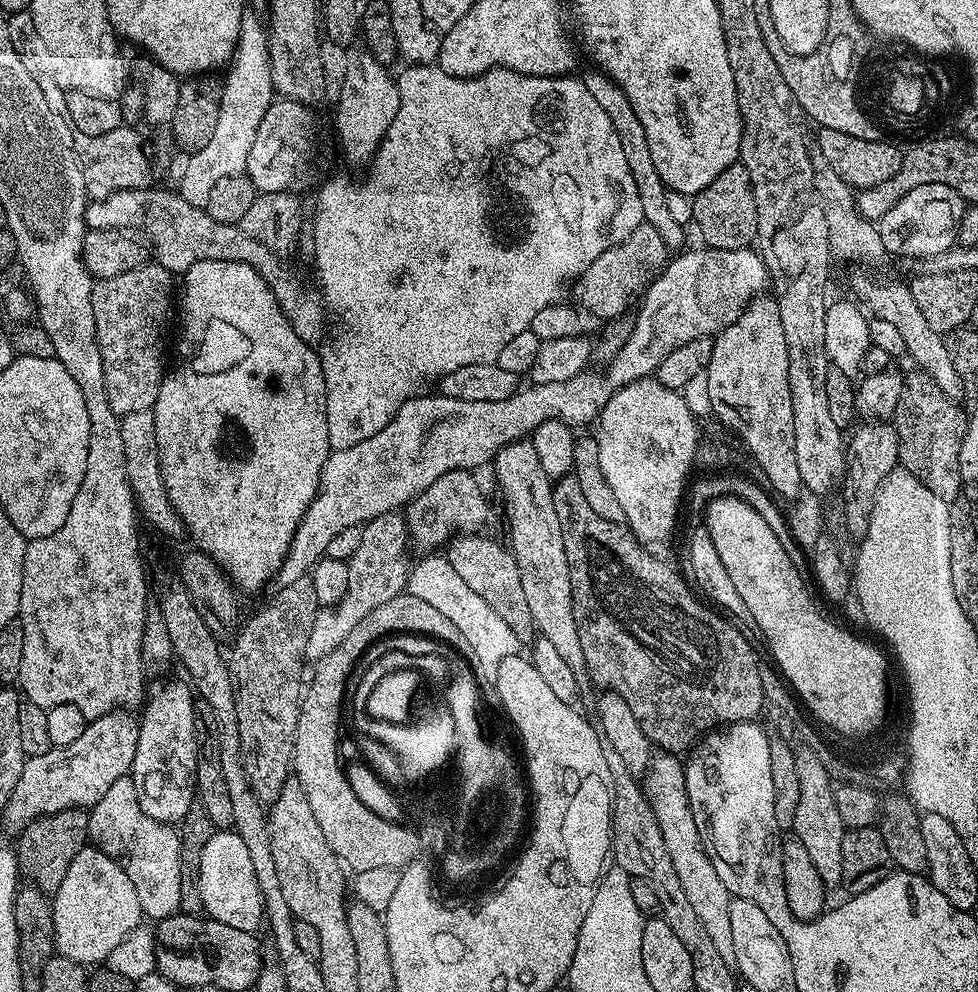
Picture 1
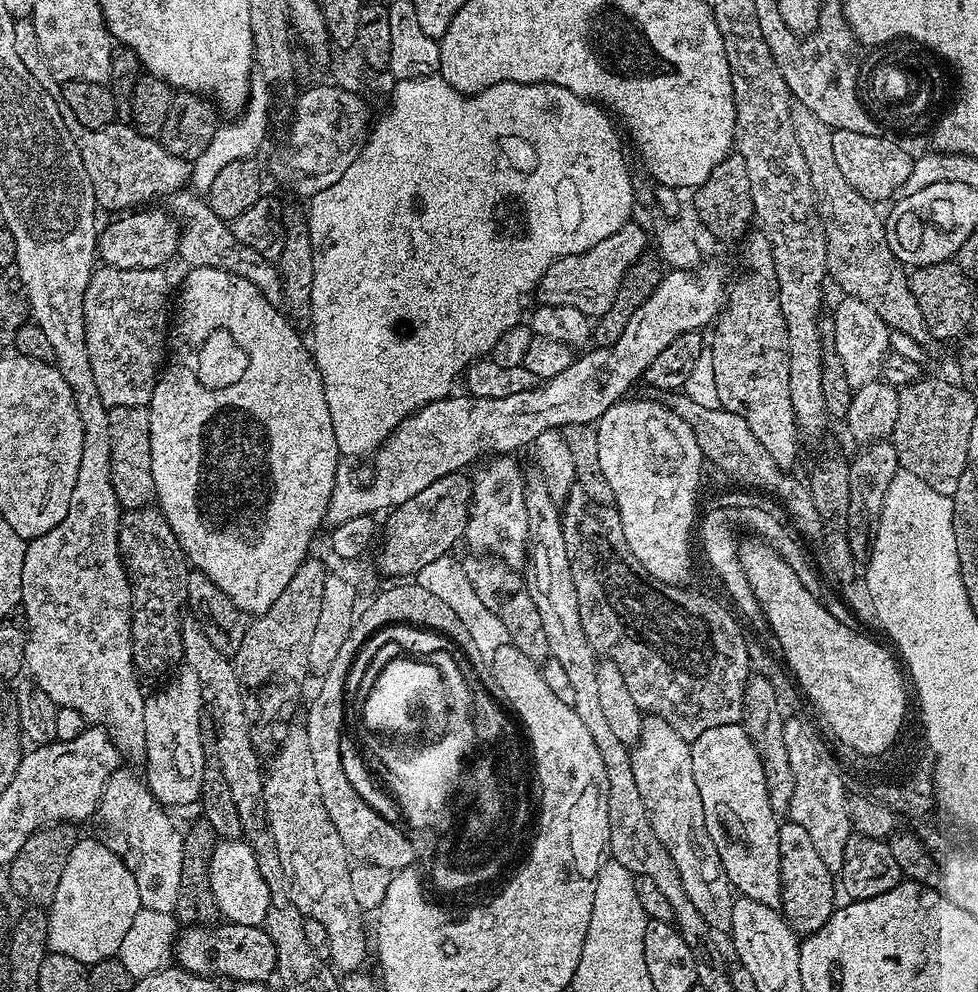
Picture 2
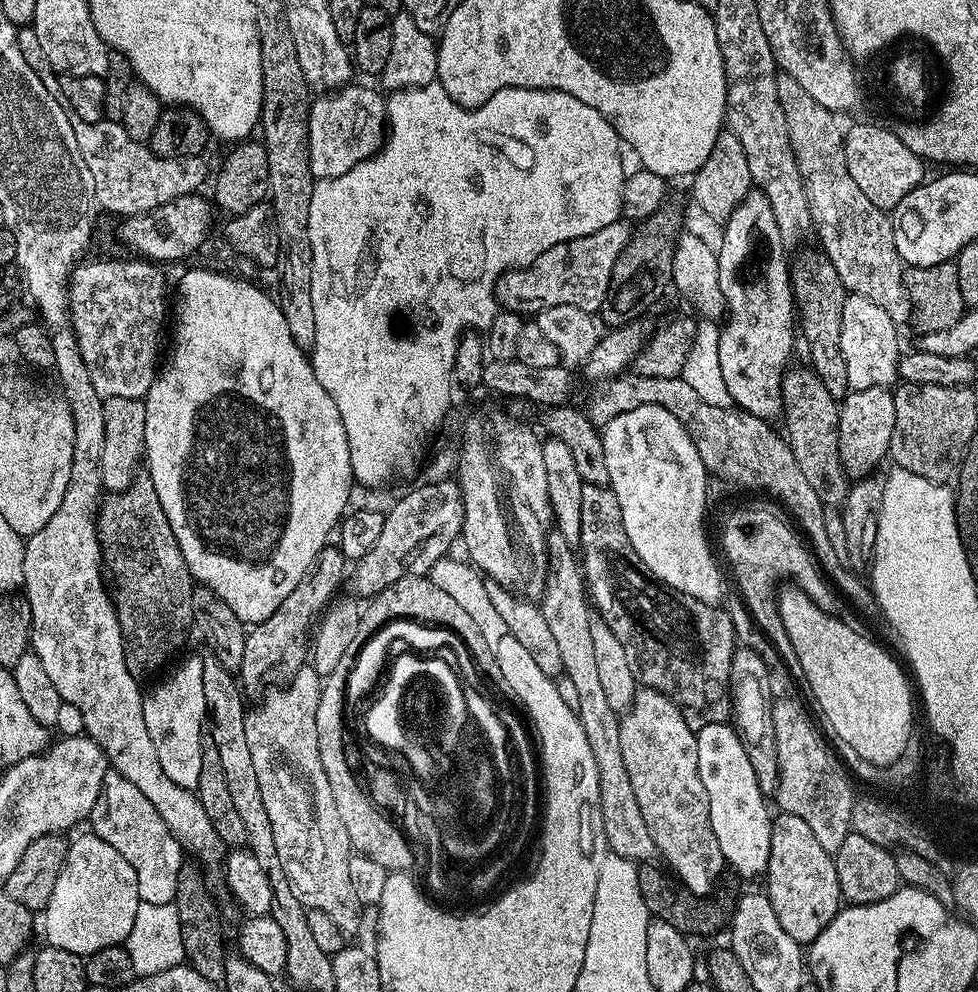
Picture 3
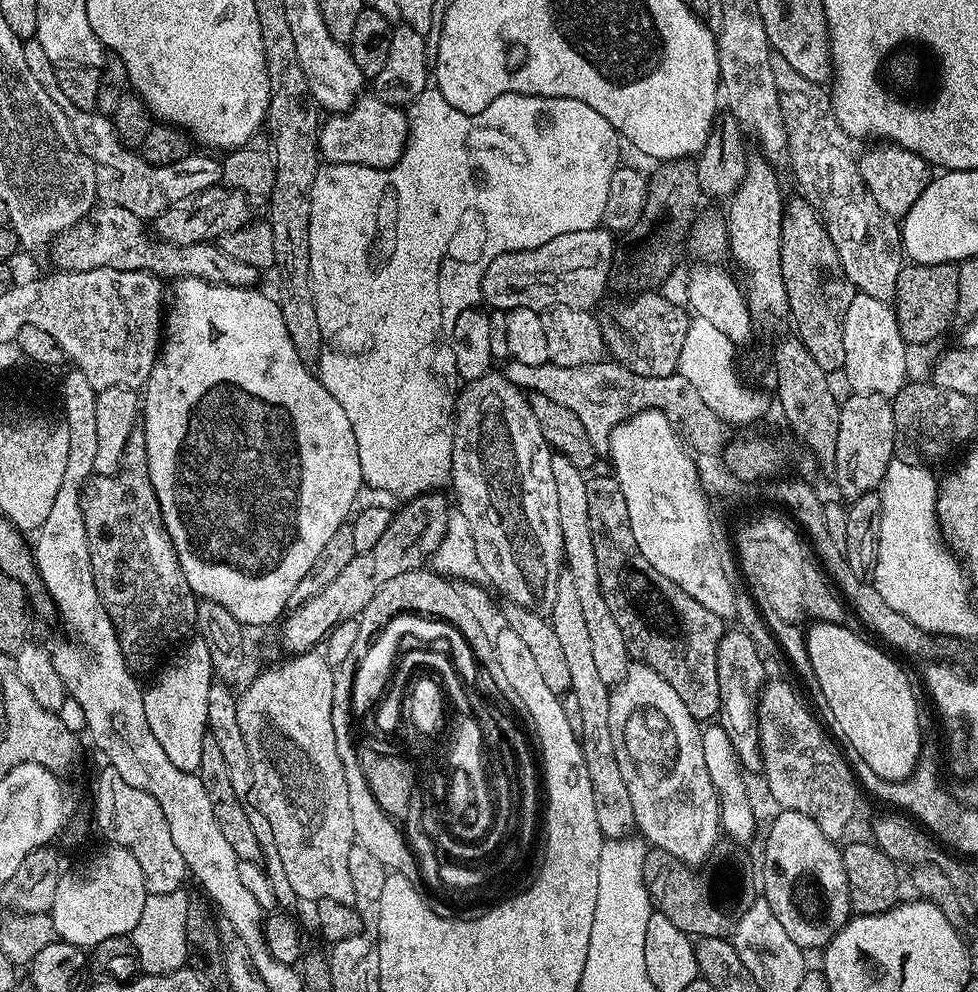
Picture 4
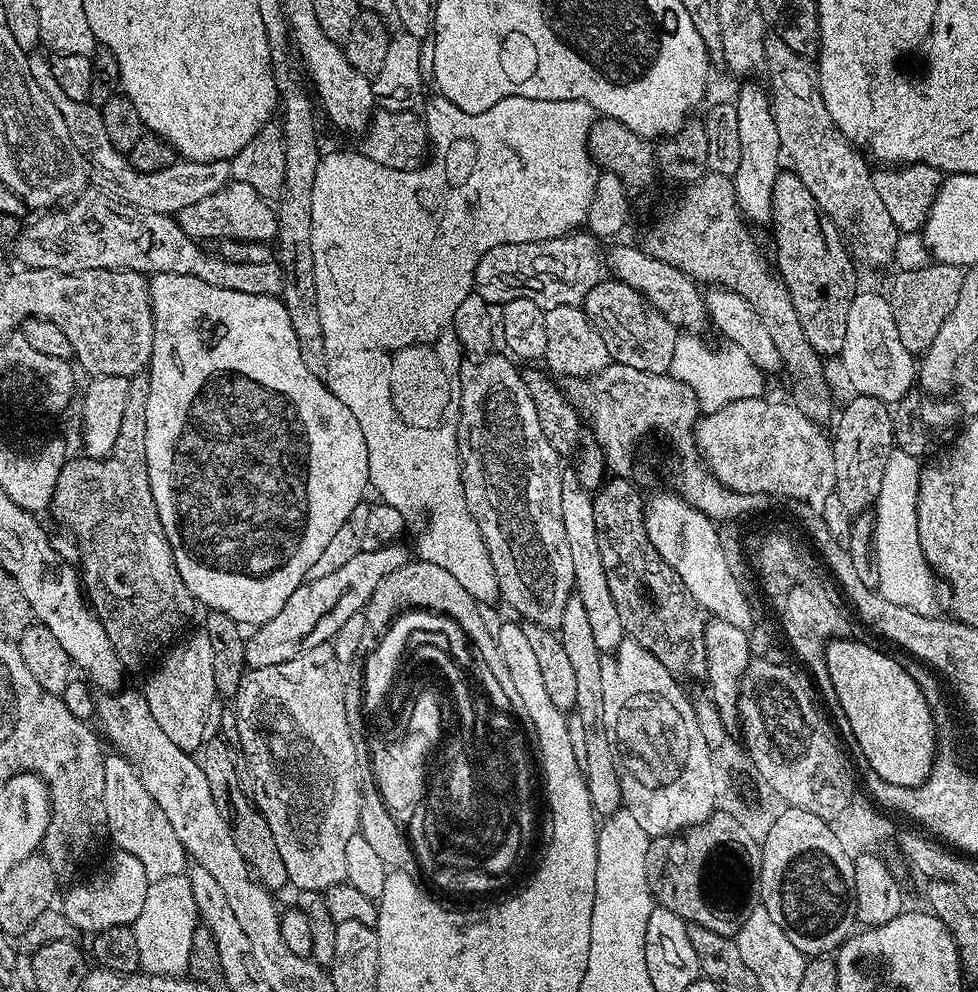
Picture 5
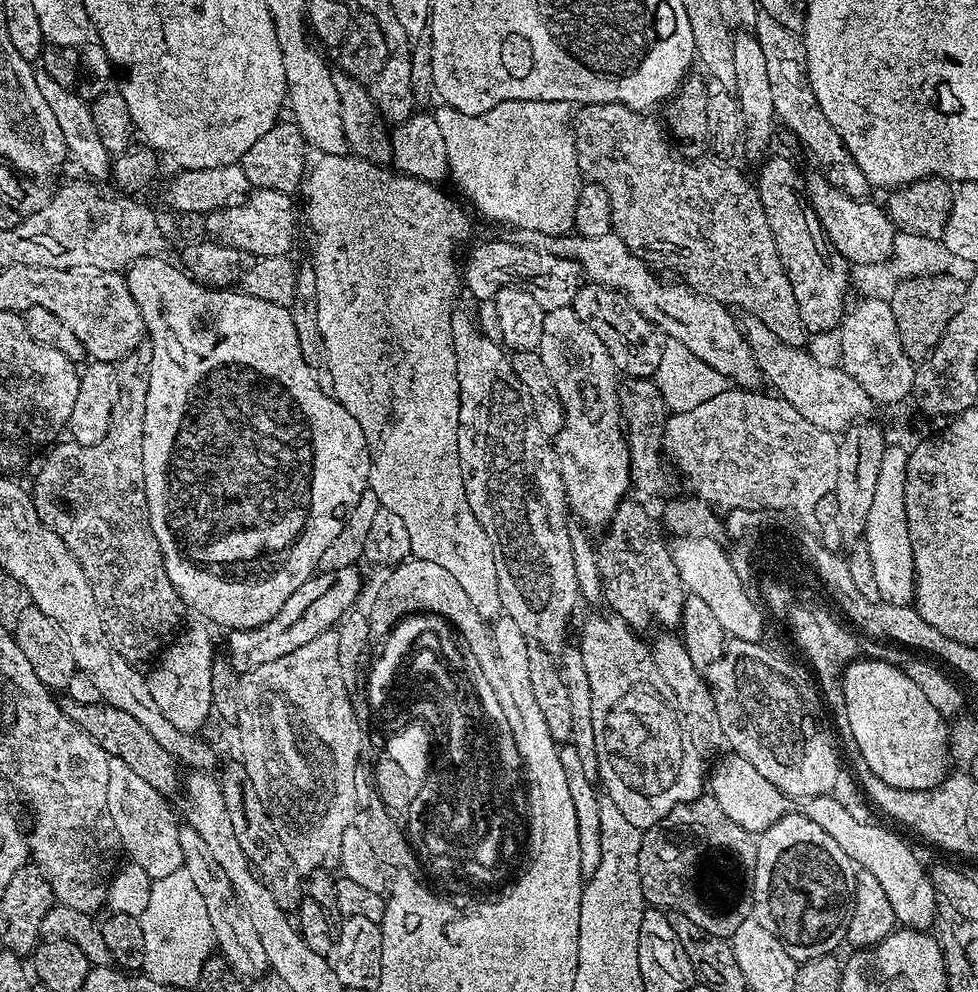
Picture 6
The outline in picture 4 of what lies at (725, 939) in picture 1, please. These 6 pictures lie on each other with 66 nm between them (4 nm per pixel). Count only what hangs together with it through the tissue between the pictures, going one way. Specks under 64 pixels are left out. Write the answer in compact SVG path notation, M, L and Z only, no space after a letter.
M639 662L633 663L628 669L626 678L620 684L615 685L610 692L610 742L614 742L614 755L618 758L618 770L626 782L626 790L630 790L630 802L634 802L634 818L639 835L643 837L649 845L652 844L666 856L673 856L676 860L681 860L683 864L698 866L716 848L716 839L721 839L722 829L720 826L720 797L716 794L716 787L710 778L710 770L706 770L706 758L702 754L702 738L700 737L702 728L690 710L686 710L686 702L678 698L678 693L674 691L674 686L662 678L652 668L647 668Z

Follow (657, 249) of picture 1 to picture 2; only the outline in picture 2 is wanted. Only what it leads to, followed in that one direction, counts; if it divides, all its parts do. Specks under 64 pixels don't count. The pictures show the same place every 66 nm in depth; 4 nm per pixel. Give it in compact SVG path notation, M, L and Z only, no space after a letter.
M629 222L622 226L622 230L610 234L610 238L602 238L598 246L590 246L590 250L577 256L556 260L538 285L539 303L574 306L574 310L582 310L582 314L589 318L604 316L618 294L618 286L626 270L642 259L647 244L650 244L650 236L646 229L641 224Z

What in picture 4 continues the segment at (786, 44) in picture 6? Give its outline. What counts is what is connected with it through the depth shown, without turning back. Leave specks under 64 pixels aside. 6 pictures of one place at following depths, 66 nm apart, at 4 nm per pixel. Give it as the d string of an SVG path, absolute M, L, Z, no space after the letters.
M773 54L768 61L770 70L774 70L778 106L782 110L782 122L786 128L786 160L787 163L792 163L796 184L804 191L801 192L803 199L808 200L820 215L826 234L830 234L830 242L834 242L834 250L838 250L838 262L842 262L842 270L857 293L879 300L895 301L898 274L906 263L904 245L900 243L900 224L893 217L886 215L882 206L878 206L878 202L874 202L866 182L862 182L857 153L852 153L854 141L842 130L832 109L829 93L821 85L810 82L810 78L802 78L802 74L798 74L798 70L794 70L794 66L786 62L786 58Z

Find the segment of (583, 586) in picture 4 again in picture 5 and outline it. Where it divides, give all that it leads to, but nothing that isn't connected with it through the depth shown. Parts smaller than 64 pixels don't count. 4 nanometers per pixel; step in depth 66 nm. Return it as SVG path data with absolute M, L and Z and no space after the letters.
M561 471L560 477L562 478L562 526L566 530L566 542L570 546L570 559L574 565L574 582L576 583L574 595L582 598L582 606L586 609L594 634L594 646L598 646L601 654L612 654L615 653L621 641L626 638L626 633L622 626L622 618L618 618L618 606L614 606L614 598L610 595L610 586L606 582L606 570L602 566L602 554L598 550L598 526L594 522L593 495L589 489L582 486L575 471Z

